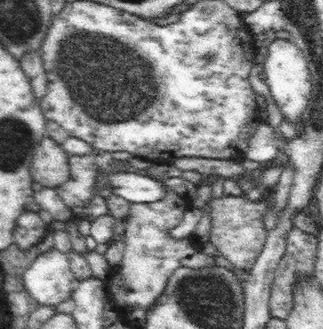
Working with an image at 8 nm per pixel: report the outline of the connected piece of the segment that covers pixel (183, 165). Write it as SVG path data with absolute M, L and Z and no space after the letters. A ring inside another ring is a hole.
M181 157L177 158L173 164L183 173L186 171L196 171L200 174L220 175L224 178L247 174L247 170L242 164L235 163L232 160Z

